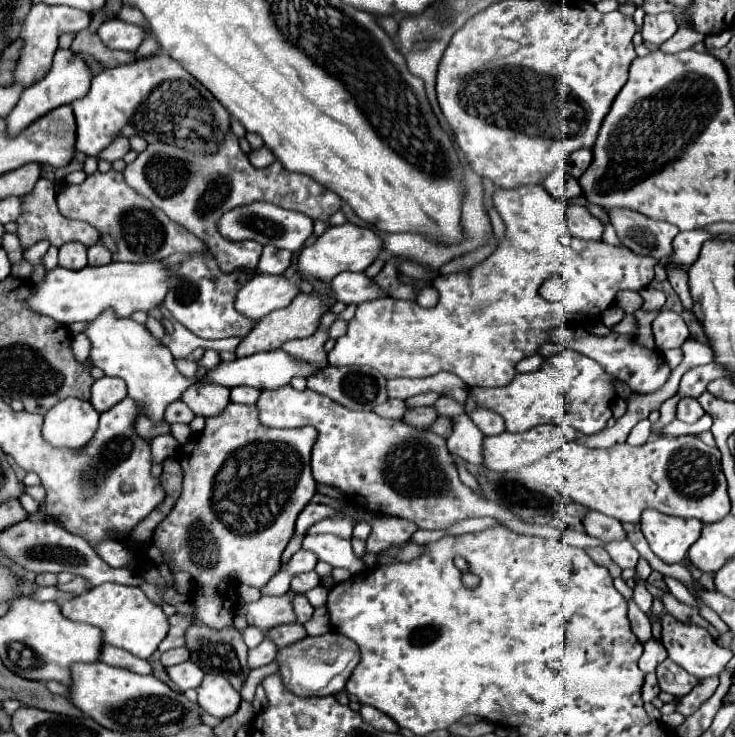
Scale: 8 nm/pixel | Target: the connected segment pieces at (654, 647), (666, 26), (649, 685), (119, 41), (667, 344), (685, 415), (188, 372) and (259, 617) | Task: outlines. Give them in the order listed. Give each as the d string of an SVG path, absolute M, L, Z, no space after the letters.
M647 640L645 644L643 644L643 656L639 658L639 668L643 670L643 672L653 672L665 658L667 658L667 654L665 654L665 646L661 644L661 642L657 642L657 640Z
M663 12L657 16L645 16L645 24L641 28L643 40L649 44L663 44L665 40L669 40L675 32L677 32L677 22L673 18L673 14Z
M645 674L645 682L641 686L641 698L643 698L643 702L651 702L657 694L659 694L659 690L657 690L655 676L653 674Z
M111 18L111 20L103 22L103 26L99 28L97 34L107 48L125 50L125 52L135 52L145 38L143 28L123 22L121 18Z
M661 310L653 322L653 336L657 348L663 352L667 348L681 348L681 344L689 338L689 328L677 312Z
M681 398L677 404L677 418L681 422L693 424L697 422L701 416L705 414L705 410L699 406L699 402L695 398Z
M187 358L185 360L177 360L177 368L187 378L195 378L197 376L197 370L199 370L199 366L193 360L187 360Z
M289 590L285 596L271 598L271 596L261 596L257 602L239 602L235 616L245 616L247 624L255 624L263 632L277 624L289 624L295 622L297 616L293 614L293 590Z

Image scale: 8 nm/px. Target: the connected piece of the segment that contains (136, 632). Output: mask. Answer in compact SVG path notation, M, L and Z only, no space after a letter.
M101 584L97 588L87 590L85 594L75 596L69 602L63 602L61 612L69 620L85 622L85 624L101 628L103 642L123 648L135 654L137 658L149 658L157 650L157 646L161 644L161 640L165 638L169 630L167 616L163 614L161 606L151 602L141 588L133 588L133 586Z

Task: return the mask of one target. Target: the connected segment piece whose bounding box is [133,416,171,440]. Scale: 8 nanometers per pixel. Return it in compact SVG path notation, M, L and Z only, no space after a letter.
M137 416L135 418L135 422L133 422L133 430L141 436L141 438L145 438L145 440L151 440L151 438L155 438L157 434L169 434L169 424L167 422L163 422L161 426L153 426L147 418L143 418L143 416Z

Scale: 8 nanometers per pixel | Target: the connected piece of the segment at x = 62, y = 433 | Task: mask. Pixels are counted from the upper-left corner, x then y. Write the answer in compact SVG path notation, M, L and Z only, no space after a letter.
M65 398L45 414L43 438L57 448L81 448L93 438L97 422L99 414L91 402Z

